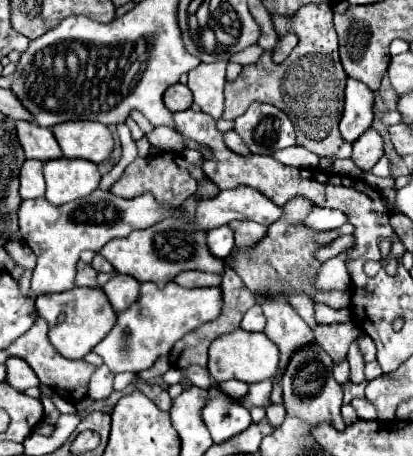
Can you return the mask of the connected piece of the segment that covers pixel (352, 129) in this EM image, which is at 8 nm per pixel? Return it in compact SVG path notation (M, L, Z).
M348 79L346 103L340 121L340 133L348 143L354 143L374 119L374 93L356 79Z

